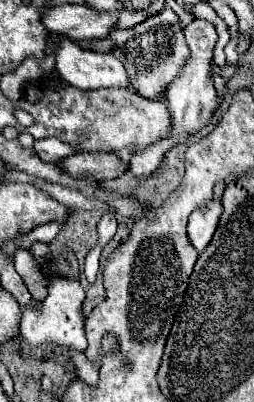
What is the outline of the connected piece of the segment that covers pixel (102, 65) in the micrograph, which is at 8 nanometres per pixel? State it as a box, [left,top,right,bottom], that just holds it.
[56,35,128,89]

